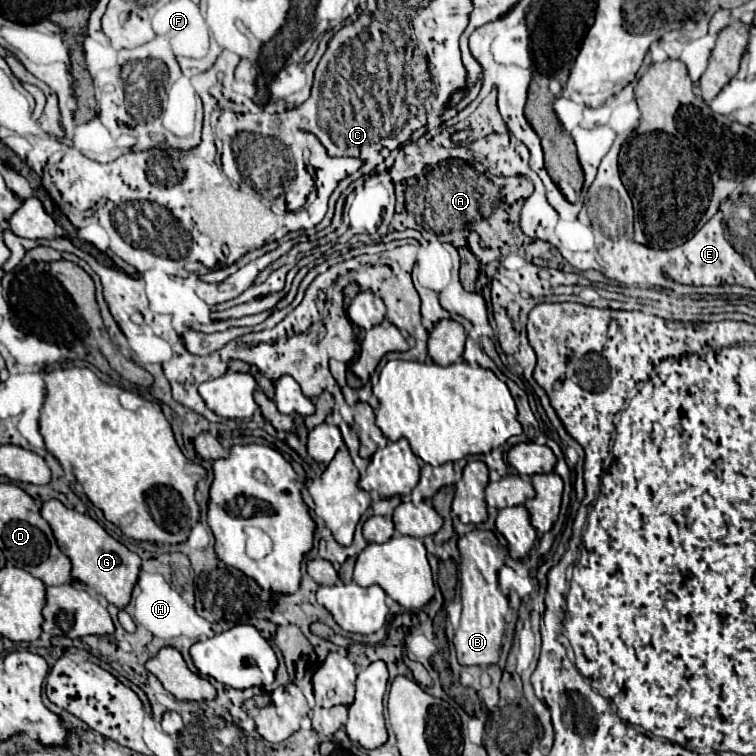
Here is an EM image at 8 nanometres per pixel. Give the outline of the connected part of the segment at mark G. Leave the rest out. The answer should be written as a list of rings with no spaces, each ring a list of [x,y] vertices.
[[[57,499],[45,501],[41,507],[41,515],[51,525],[59,549],[71,559],[73,579],[89,585],[91,589],[101,593],[109,603],[123,609],[131,601],[131,591],[141,571],[141,557],[129,551],[117,539],[113,539],[95,519],[91,519],[89,515],[77,513],[75,509],[65,507]]]

